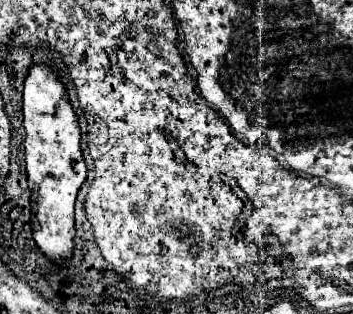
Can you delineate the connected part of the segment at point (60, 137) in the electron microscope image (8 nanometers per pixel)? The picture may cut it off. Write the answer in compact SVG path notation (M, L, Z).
M32 66L24 82L24 152L26 152L26 174L28 188L38 208L34 208L32 234L36 246L52 262L72 258L74 250L74 200L86 180L86 164L80 150L80 128L78 118L68 102L66 88L52 72L50 66Z

